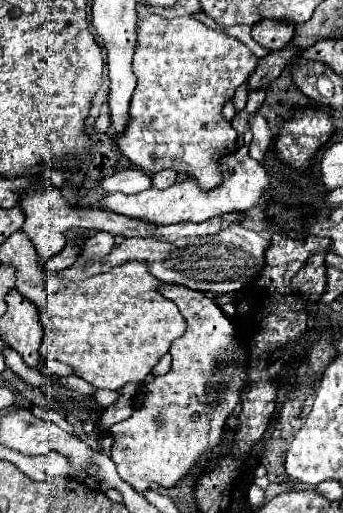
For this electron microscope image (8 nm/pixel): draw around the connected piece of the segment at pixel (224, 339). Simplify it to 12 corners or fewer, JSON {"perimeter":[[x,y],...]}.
{"perimeter":[[159,292],[187,330],[109,428],[141,496],[221,446],[249,352],[215,298]]}

